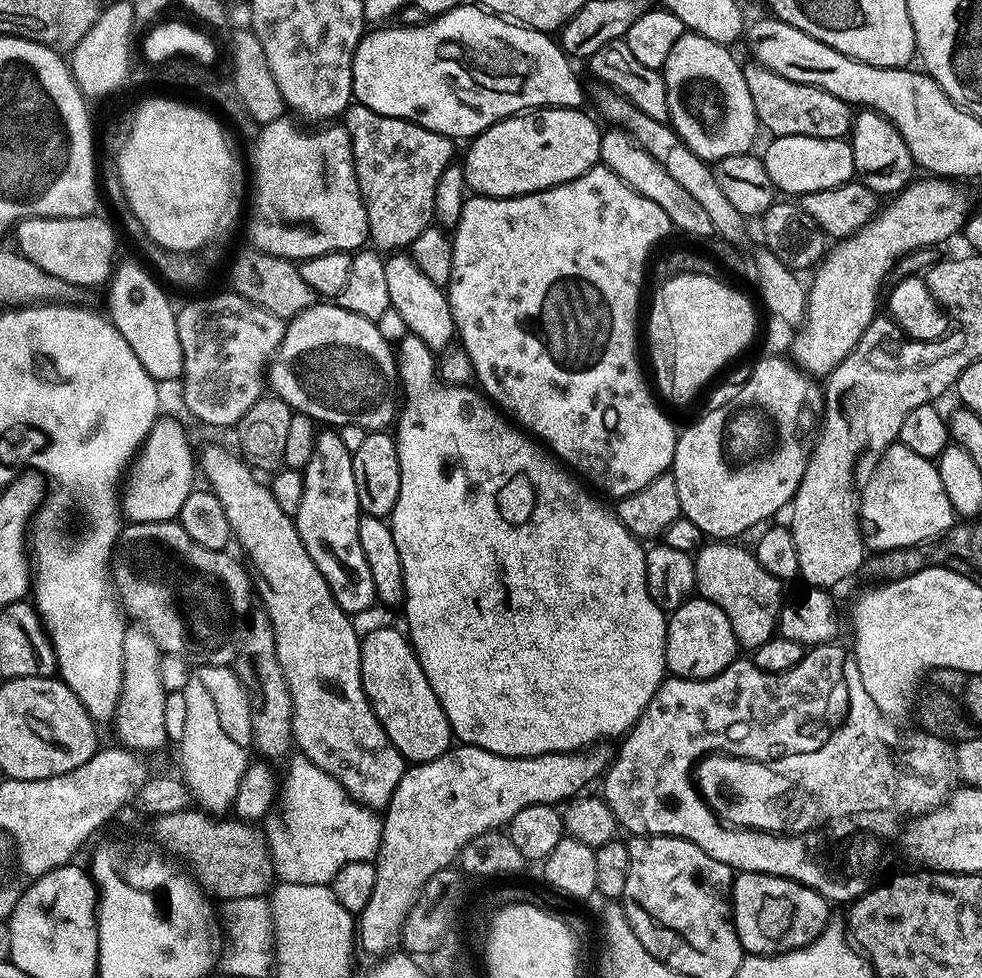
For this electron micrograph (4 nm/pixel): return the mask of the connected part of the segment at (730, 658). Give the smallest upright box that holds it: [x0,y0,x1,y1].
[666,602,742,681]

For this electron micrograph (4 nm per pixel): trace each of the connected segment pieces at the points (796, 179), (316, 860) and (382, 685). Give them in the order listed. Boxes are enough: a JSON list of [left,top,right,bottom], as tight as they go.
[[766,137,858,198],[266,755,378,886],[361,626,454,766]]

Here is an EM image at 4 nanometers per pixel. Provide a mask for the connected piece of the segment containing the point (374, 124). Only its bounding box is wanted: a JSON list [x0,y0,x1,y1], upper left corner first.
[346,106,456,254]

